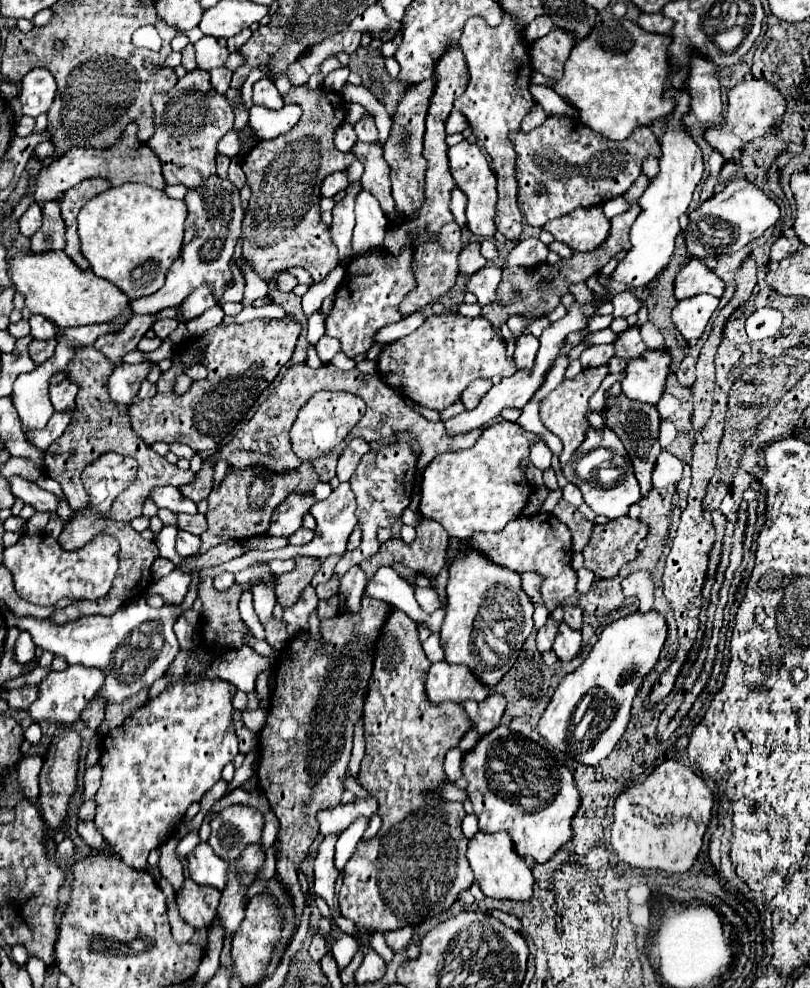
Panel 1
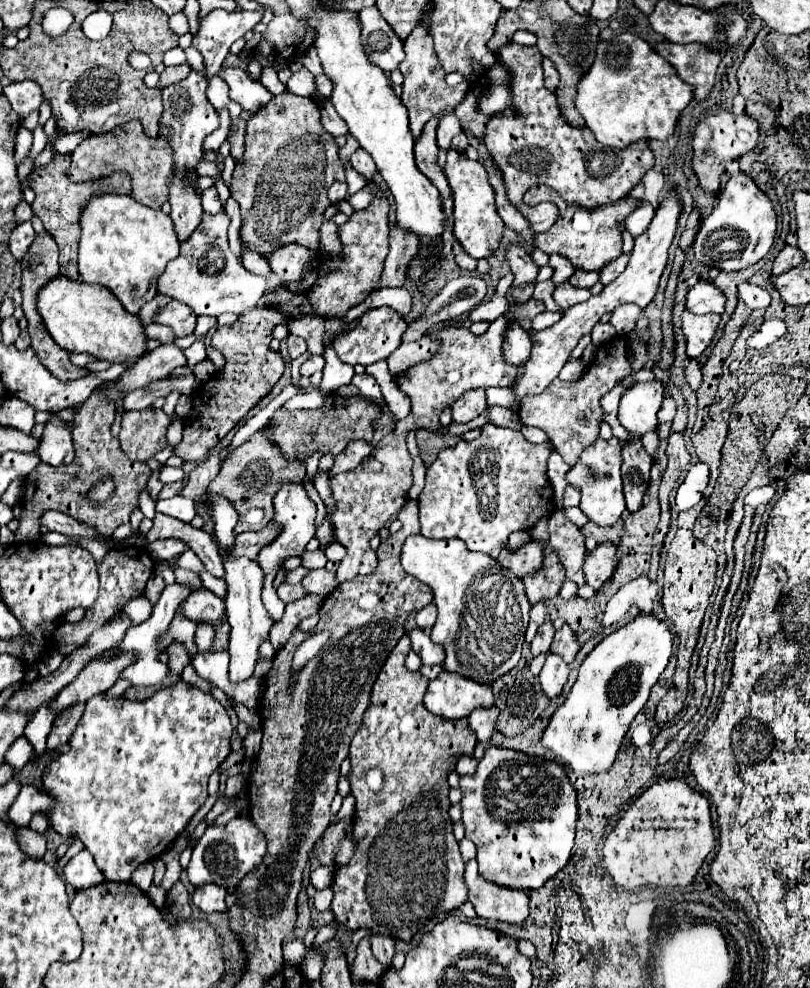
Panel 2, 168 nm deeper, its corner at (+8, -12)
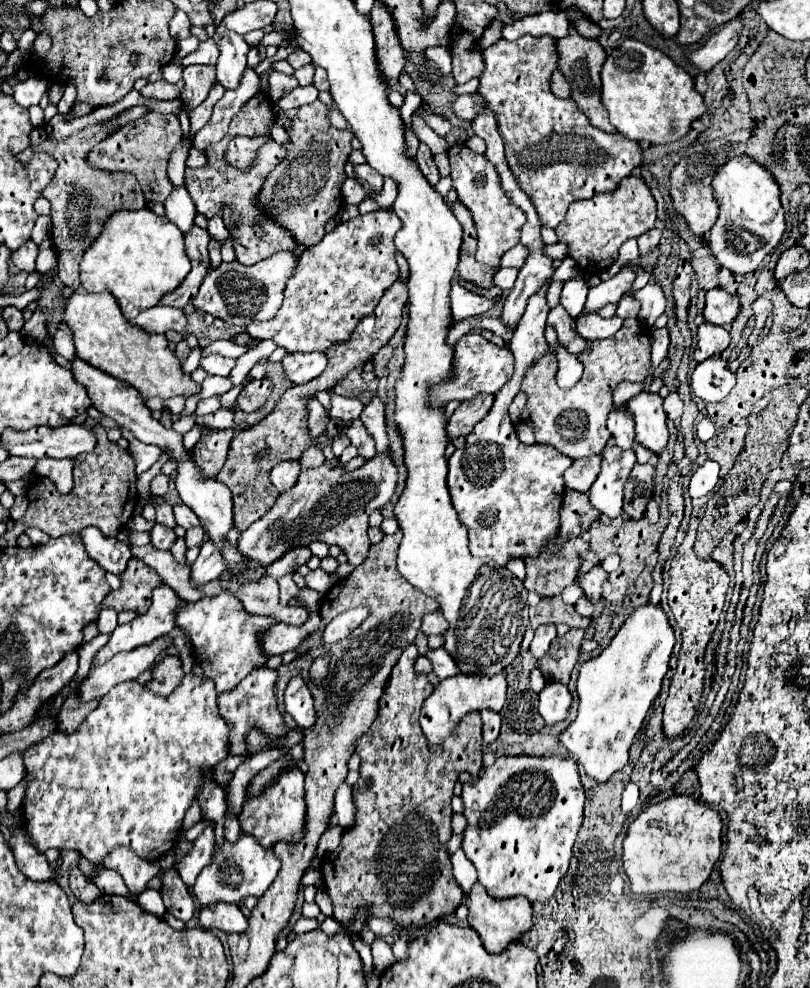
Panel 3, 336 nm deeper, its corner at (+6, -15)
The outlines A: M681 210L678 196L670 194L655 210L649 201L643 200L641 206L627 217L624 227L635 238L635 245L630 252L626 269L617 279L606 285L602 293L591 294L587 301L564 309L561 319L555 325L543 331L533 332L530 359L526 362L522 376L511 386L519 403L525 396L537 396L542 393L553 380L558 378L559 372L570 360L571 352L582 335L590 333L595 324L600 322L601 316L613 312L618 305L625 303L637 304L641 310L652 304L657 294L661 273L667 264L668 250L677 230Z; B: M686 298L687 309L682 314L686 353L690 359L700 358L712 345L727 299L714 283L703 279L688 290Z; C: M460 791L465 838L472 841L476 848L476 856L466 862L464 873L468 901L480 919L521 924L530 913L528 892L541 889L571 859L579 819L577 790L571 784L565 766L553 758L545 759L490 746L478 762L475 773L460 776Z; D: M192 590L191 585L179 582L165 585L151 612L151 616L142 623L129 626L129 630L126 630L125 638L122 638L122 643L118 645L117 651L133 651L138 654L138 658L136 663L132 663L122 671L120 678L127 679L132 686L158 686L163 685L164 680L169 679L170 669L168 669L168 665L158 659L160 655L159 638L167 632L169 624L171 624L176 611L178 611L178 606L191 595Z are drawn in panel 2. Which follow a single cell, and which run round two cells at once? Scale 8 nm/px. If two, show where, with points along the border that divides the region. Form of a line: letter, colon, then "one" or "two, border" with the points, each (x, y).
A: two, border (655, 210), (648, 226), (635, 238)
B: two, border (686, 310), (695, 314), (714, 312), (719, 315)
C: two, border (475, 858), (478, 872), (487, 881), (510, 888), (521, 888), (527, 892)
D: one

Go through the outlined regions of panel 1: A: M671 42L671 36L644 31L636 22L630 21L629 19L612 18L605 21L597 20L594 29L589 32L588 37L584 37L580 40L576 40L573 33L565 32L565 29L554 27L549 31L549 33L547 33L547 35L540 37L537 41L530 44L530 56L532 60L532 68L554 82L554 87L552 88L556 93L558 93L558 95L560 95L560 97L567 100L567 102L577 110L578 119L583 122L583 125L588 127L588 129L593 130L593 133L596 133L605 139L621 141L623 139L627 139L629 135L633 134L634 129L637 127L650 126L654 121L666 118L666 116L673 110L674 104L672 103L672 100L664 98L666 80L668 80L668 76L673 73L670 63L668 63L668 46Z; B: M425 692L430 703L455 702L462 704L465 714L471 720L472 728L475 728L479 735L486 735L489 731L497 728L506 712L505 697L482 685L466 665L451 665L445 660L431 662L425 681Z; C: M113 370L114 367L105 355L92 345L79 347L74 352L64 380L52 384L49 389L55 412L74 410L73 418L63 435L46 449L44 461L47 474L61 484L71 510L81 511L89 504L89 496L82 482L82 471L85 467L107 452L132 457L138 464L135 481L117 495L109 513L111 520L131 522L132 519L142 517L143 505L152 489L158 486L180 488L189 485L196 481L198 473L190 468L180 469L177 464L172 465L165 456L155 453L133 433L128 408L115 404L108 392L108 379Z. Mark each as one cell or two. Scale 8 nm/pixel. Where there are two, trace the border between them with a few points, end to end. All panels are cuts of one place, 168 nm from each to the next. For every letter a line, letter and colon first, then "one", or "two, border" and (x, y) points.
A: two, border (576, 40), (564, 61), (562, 74), (554, 82)
B: two, border (491, 691), (481, 700), (468, 699), (461, 703)
C: two, border (68, 373), (69, 378), (77, 386), (74, 409)

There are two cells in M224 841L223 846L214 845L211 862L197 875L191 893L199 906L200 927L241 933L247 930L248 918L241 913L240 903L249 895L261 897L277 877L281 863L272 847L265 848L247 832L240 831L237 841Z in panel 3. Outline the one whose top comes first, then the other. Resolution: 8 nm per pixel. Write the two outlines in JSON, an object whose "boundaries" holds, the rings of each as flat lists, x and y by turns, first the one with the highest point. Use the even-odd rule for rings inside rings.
{"boundaries":[[[240,831,237,841,224,840,223,846,214,845,211,862,197,875,191,893,199,907,216,902,240,905,246,896,261,897,271,886,281,869,281,863,272,847,265,848,258,840]],[[231,903,210,904,198,908,200,927,207,930,221,930,224,933,245,932,248,918,243,916,239,905]]]}

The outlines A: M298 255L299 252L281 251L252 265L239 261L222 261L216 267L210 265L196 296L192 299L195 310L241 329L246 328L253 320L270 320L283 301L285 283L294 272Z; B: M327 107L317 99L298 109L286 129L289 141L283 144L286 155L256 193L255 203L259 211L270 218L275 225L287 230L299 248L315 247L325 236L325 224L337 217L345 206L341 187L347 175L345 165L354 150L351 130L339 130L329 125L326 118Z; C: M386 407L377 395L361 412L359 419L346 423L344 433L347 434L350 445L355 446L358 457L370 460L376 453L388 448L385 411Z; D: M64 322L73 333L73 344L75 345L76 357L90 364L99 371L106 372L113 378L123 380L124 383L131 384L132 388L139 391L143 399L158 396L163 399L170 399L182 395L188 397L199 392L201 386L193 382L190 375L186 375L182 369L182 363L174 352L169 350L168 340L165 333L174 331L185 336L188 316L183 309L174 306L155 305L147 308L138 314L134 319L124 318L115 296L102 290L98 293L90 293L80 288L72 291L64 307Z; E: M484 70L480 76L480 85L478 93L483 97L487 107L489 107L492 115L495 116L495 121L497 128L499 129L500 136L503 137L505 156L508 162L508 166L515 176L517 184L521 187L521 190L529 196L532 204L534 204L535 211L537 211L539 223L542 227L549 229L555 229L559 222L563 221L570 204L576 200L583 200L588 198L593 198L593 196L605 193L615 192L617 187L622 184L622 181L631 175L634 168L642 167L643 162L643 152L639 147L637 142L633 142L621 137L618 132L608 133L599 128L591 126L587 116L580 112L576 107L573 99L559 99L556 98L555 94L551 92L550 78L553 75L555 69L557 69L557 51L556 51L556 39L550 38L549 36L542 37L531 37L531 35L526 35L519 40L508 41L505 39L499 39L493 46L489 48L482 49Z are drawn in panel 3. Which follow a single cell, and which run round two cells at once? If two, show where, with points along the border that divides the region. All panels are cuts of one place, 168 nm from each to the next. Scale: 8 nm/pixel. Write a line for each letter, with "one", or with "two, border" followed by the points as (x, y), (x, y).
A: one
B: one
C: two, border (360, 418), (360, 421), (375, 442), (376, 452)
D: two, border (129, 320), (148, 331), (164, 334)
E: one

